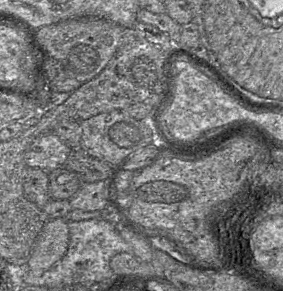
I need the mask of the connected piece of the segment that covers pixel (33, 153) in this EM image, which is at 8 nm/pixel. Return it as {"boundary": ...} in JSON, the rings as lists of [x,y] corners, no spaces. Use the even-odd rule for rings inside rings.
{"boundary":[[[54,133],[37,137],[25,152],[25,163],[30,168],[51,172],[65,167],[72,146],[65,143]]]}

